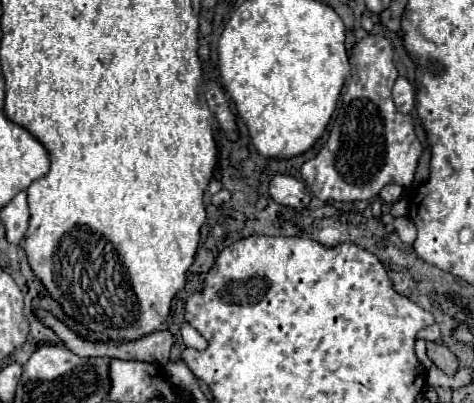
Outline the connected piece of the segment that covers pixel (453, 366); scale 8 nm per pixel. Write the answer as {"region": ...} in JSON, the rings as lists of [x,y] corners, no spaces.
{"region":[[[428,343],[428,357],[434,361],[436,367],[440,367],[446,375],[456,375],[458,371],[458,357],[440,343]]]}

